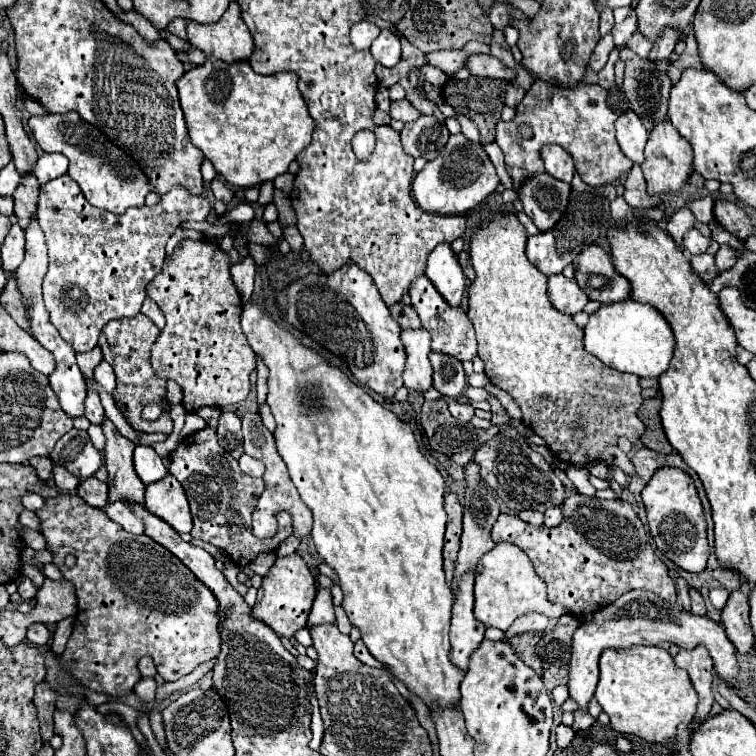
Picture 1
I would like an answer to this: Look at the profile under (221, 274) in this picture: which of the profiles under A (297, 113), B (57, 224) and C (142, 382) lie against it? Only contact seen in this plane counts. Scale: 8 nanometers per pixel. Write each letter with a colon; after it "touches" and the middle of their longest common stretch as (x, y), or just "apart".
A: apart
B: touches (154, 277)
C: touches (150, 360)

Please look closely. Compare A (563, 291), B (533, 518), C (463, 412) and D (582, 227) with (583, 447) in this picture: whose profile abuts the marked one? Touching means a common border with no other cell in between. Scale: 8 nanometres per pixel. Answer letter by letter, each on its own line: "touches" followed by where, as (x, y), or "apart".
A: touches (552, 304)
B: apart
C: apart
D: touches (530, 260)

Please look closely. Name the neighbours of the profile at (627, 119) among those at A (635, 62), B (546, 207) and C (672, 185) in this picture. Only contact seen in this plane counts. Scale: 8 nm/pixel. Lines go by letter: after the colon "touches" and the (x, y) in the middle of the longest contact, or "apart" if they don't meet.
A: touches (639, 118)
B: apart
C: touches (644, 148)

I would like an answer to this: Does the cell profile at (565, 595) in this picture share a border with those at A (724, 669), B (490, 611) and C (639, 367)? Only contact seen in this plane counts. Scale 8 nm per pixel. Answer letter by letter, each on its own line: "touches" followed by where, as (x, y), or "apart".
A: touches (645, 590)
B: touches (532, 565)
C: apart

